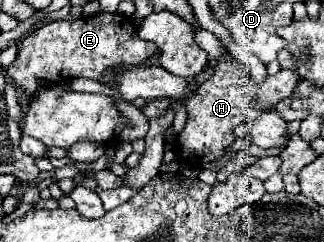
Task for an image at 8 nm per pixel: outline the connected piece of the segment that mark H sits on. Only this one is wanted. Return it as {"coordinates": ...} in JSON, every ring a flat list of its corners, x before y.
{"coordinates":[[234,58,220,60,220,62,216,62,214,68,216,68,214,76,208,82,204,82,202,86,198,86,196,92,192,96,188,96,188,100,184,100,184,106,188,112,188,122,186,122,186,128,178,134,178,146,180,146,182,158,192,164,206,164,206,162,220,158,224,154,224,150,234,142,234,130,236,130,236,126,240,126,244,122,248,106,252,102,256,104,256,108,260,112,274,110,274,106,280,100,292,96,292,92,296,90,296,84,300,80,300,76,296,76,296,72,280,70,278,74,268,74,264,78,264,82,254,82,248,68,240,62,236,62]]}

